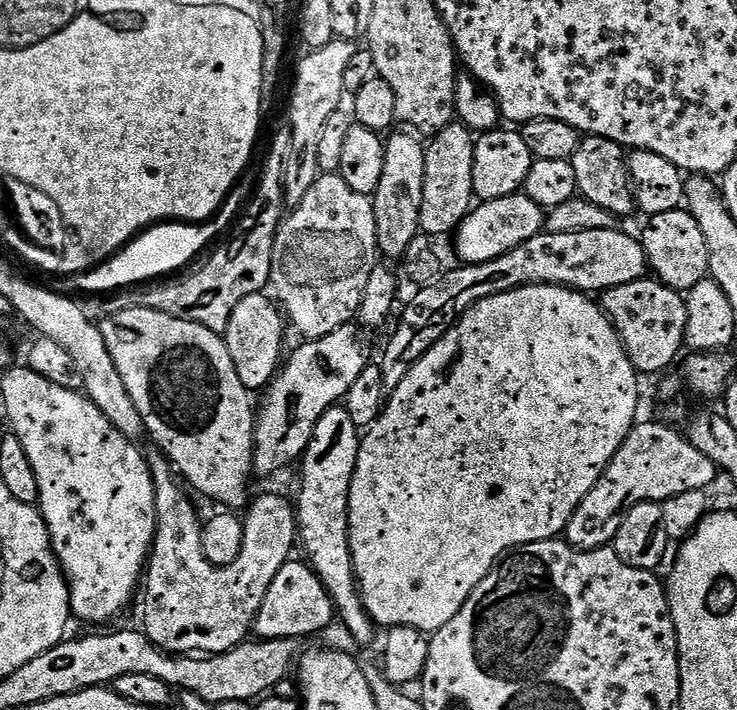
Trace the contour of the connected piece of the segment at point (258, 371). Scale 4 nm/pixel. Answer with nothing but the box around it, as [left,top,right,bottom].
[222,294,286,390]

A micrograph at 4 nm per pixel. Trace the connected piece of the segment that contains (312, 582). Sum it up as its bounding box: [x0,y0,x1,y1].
[254,558,336,640]

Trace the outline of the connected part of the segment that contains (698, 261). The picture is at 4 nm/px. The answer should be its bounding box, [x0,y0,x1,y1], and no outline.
[642,210,710,294]

